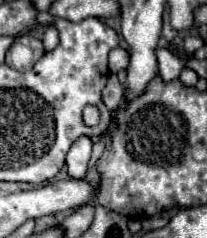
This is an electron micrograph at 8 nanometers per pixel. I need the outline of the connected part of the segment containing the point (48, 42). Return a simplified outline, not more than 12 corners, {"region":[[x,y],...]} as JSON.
{"region":[[53,26],[45,28],[41,38],[43,48],[49,52],[59,44],[59,34]]}

